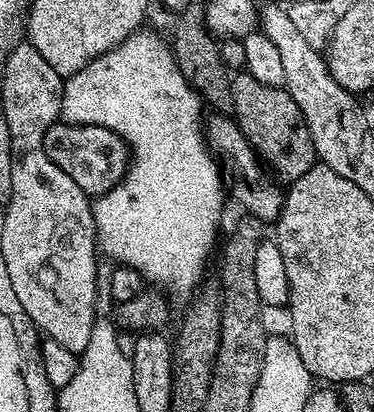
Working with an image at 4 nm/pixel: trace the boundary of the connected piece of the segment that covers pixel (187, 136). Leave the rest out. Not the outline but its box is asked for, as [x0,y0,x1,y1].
[62,28,225,299]

